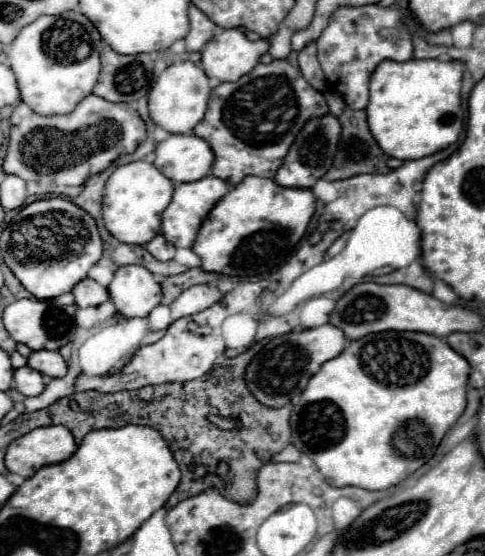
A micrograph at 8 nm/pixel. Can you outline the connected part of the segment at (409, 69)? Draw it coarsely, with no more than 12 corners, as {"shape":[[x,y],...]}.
{"shape":[[385,60],[367,124],[399,160],[459,140],[463,62]]}

